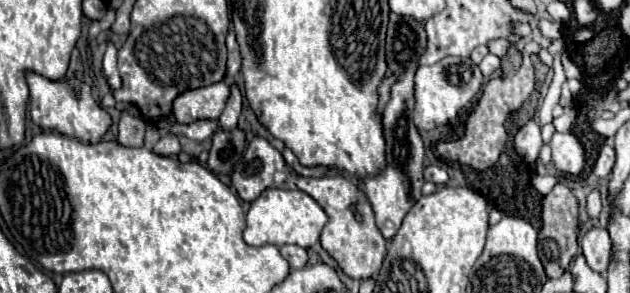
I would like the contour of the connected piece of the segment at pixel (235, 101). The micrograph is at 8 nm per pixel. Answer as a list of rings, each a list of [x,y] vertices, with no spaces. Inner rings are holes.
[[[233,82],[231,84],[231,96],[227,100],[227,106],[223,110],[223,114],[219,116],[219,128],[221,130],[231,130],[237,126],[237,120],[239,120],[239,114],[241,114],[241,92],[237,88],[237,84]]]

